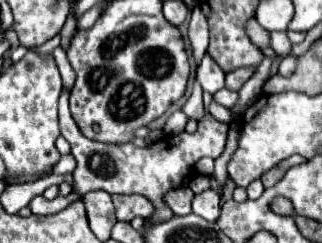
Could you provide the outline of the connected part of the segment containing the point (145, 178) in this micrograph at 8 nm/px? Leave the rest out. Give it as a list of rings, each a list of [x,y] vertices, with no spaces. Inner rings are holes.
[[[63,90],[59,98],[59,124],[63,138],[71,144],[71,154],[77,160],[77,168],[73,170],[75,178],[73,190],[81,196],[85,196],[91,190],[107,190],[109,194],[143,194],[157,208],[157,216],[153,216],[153,220],[147,220],[147,224],[157,220],[169,220],[173,216],[173,212],[163,204],[163,194],[189,180],[199,158],[203,156],[211,156],[213,160],[219,158],[225,148],[229,132],[227,124],[215,120],[209,112],[205,112],[205,116],[199,120],[197,132],[193,134],[181,132],[177,136],[165,136],[163,140],[153,142],[145,148],[137,148],[133,142],[127,144],[93,142],[81,136],[81,130],[77,128],[69,112],[69,90]]]

